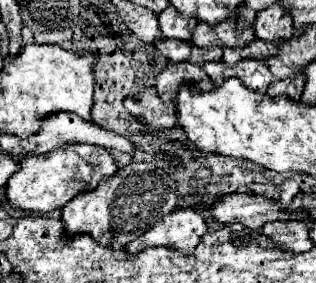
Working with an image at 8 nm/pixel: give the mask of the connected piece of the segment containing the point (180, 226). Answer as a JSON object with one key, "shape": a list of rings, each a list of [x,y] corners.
{"shape":[[[178,208],[158,220],[156,226],[150,228],[146,234],[132,240],[132,244],[128,244],[124,250],[134,254],[150,246],[172,246],[182,254],[190,254],[206,232],[208,226],[198,210]]]}

